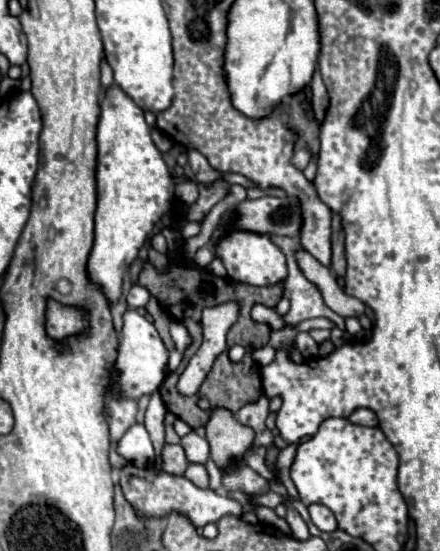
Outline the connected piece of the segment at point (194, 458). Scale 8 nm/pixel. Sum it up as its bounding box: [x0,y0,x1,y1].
[181,430,209,464]

